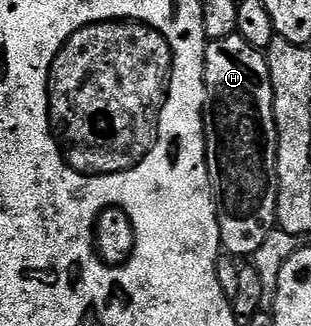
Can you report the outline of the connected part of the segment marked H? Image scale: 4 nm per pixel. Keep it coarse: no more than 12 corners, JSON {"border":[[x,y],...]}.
{"border":[[207,45],[203,80],[219,243],[251,258],[277,228],[266,55]]}

